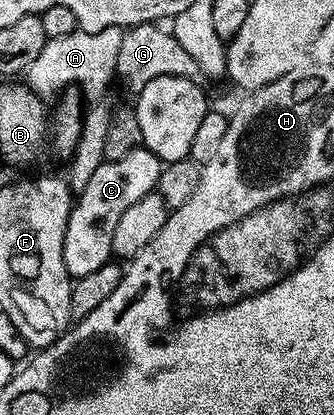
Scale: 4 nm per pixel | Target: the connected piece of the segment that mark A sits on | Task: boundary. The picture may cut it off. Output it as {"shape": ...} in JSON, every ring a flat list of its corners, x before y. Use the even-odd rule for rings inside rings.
{"shape":[[109,27,100,33,76,31,62,39,47,39,45,47,41,47,41,55,37,55,27,68,26,84,44,99,54,98,74,87,88,102,100,100,106,94,103,92,110,87,111,80,116,80,123,35,122,28]]}

